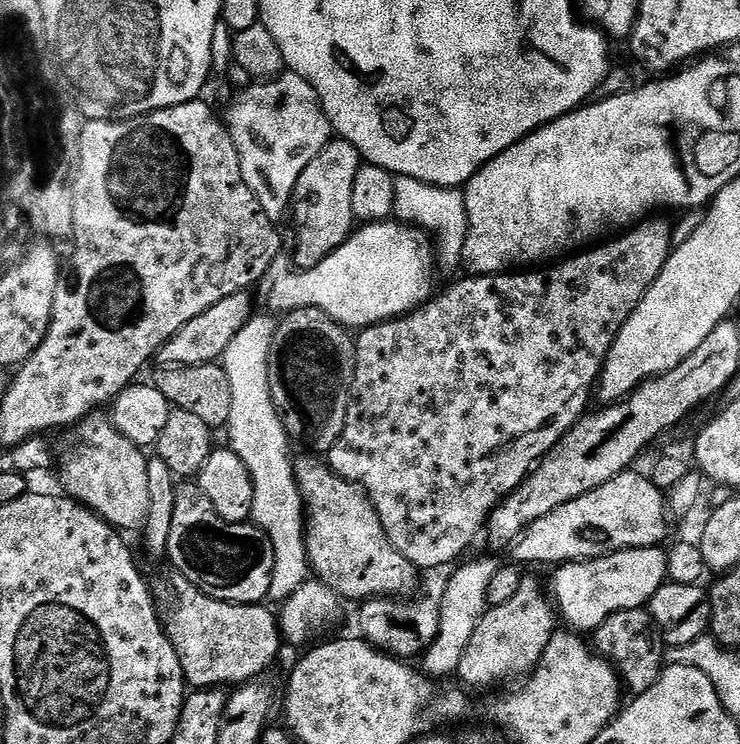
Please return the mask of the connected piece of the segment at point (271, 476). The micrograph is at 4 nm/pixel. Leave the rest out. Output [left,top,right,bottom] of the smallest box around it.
[222,315,310,602]

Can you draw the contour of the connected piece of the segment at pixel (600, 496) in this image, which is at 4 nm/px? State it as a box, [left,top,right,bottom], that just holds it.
[511,470,668,566]

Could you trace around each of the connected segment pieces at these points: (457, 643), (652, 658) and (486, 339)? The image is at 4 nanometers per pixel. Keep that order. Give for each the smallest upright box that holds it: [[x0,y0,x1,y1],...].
[[422,556,502,678],[594,607,666,694],[326,218,673,570]]

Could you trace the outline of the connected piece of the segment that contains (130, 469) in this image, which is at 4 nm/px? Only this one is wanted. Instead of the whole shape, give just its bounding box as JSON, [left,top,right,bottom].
[58,410,150,530]

